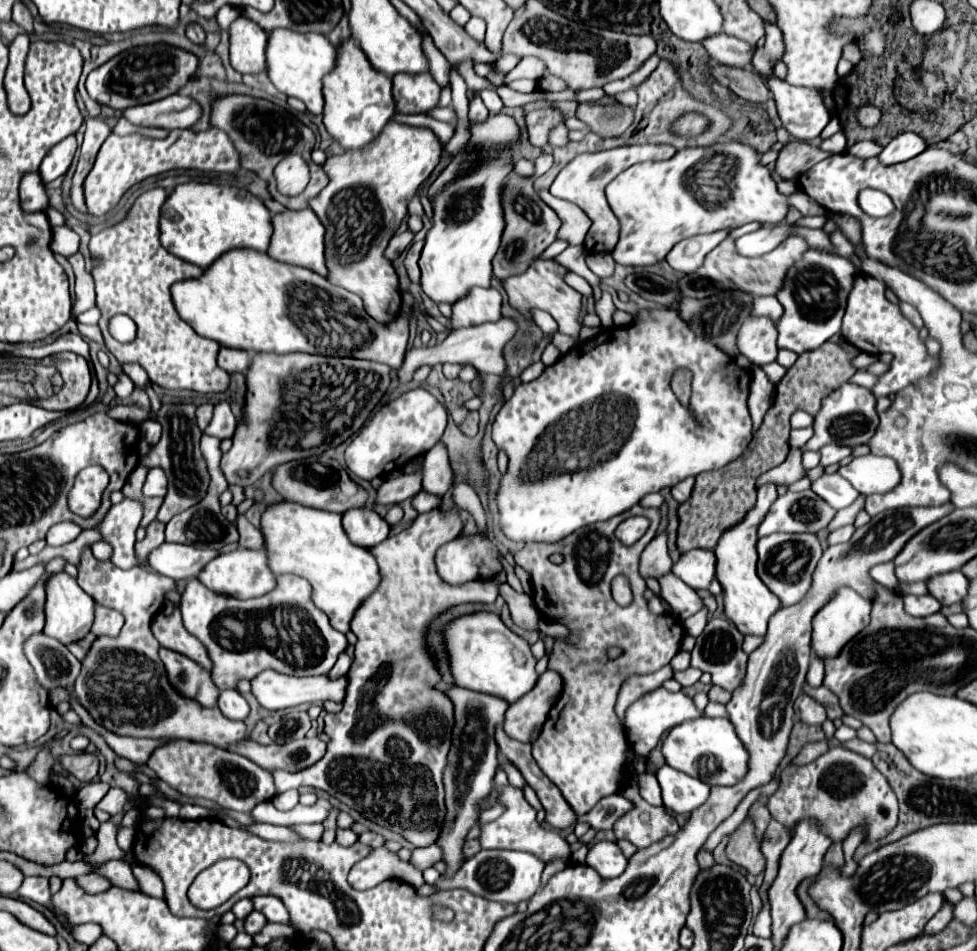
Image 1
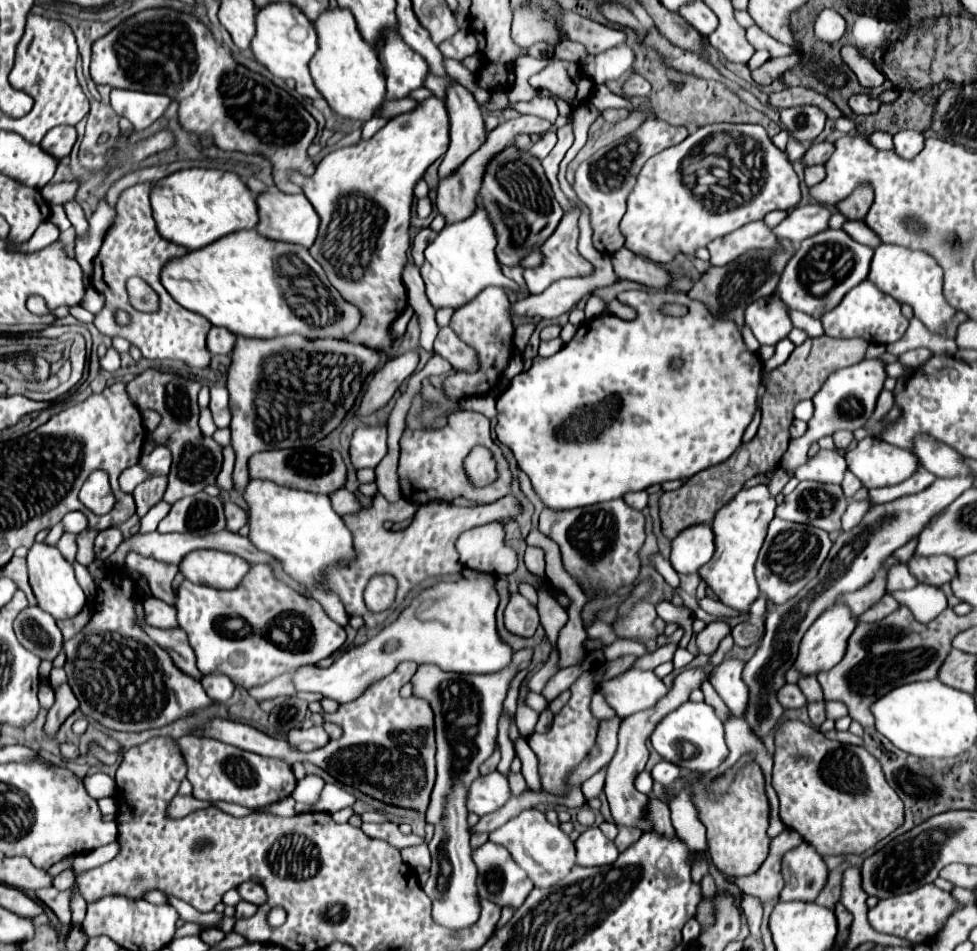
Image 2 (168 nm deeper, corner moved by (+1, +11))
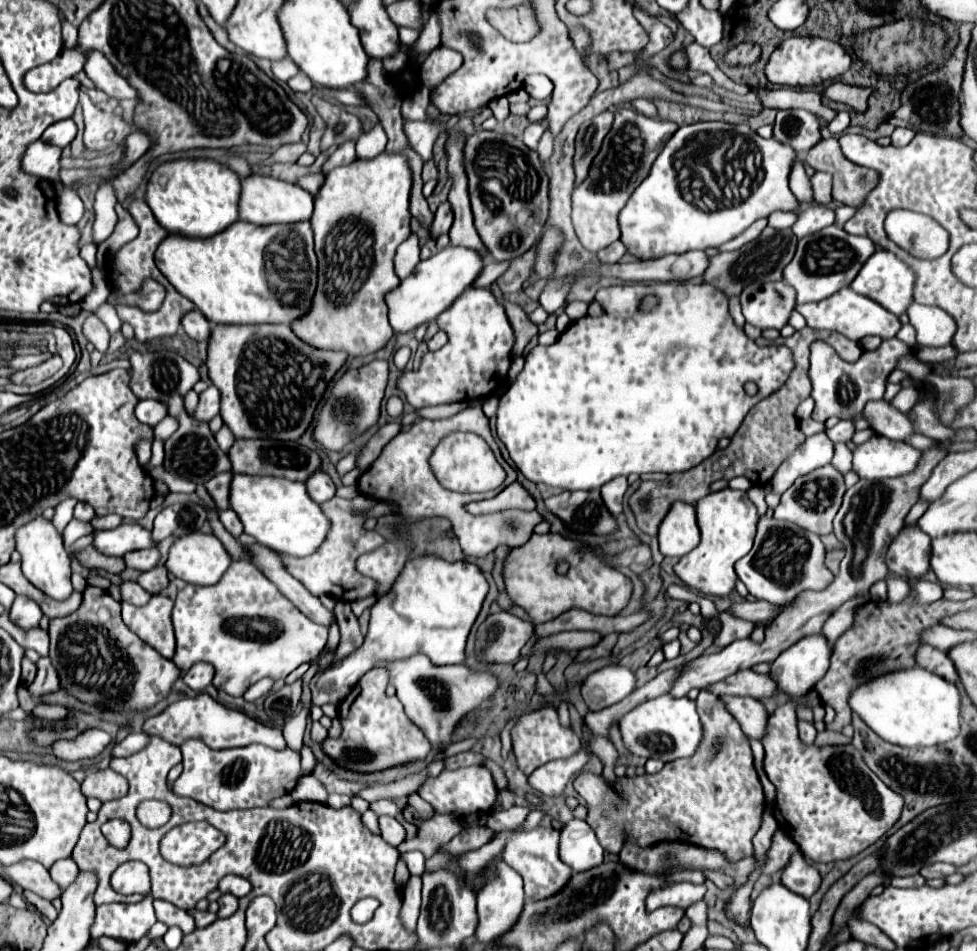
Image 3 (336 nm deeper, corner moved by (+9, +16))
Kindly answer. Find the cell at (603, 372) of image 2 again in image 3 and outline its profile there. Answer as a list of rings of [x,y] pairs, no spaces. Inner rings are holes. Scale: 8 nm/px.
[[[659,282],[651,286],[643,284],[625,284],[625,286],[609,286],[600,289],[595,295],[595,301],[605,310],[603,316],[599,318],[589,318],[583,316],[581,320],[573,322],[553,346],[535,346],[527,358],[525,358],[525,368],[519,372],[515,382],[509,386],[509,390],[501,396],[499,410],[497,410],[497,436],[499,440],[507,446],[511,460],[519,468],[519,472],[533,480],[533,482],[543,482],[547,486],[557,486],[561,490],[593,490],[601,488],[605,482],[613,480],[615,476],[629,476],[629,474],[645,474],[645,472],[685,472],[693,468],[695,464],[703,462],[717,450],[719,438],[727,436],[731,438],[739,424],[743,422],[745,414],[767,394],[777,392],[781,386],[785,386],[785,380],[791,376],[795,364],[793,364],[793,354],[785,346],[765,346],[759,348],[753,340],[749,340],[739,328],[729,310],[727,310],[727,296],[713,288],[711,284],[691,284],[691,282]],[[645,296],[655,296],[659,302],[651,310],[641,310],[641,300]],[[745,382],[755,382],[759,386],[759,394],[747,396],[743,390]]]

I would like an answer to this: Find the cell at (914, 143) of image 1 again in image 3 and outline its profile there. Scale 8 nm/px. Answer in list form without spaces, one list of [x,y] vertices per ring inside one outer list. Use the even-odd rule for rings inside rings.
[[[897,128],[897,130],[893,132],[893,136],[891,136],[891,144],[893,144],[893,146],[907,146],[907,144],[913,140],[915,134],[917,134],[917,132],[915,132],[913,128]]]

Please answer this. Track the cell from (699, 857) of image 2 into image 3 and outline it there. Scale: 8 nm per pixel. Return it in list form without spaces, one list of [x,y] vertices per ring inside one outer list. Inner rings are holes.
[[[691,882],[665,884],[665,888],[657,888],[657,892],[649,894],[649,900],[645,900],[645,906],[649,910],[657,910],[661,906],[679,906],[685,910],[691,904],[699,902],[703,896],[705,896],[705,886],[695,886]]]

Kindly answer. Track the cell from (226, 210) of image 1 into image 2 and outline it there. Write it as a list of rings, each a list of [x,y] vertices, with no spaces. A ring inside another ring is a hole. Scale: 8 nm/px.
[[[181,169],[159,179],[151,189],[151,207],[161,237],[189,251],[201,249],[223,235],[255,229],[259,221],[255,195],[247,185],[235,173],[221,175],[217,169]]]

